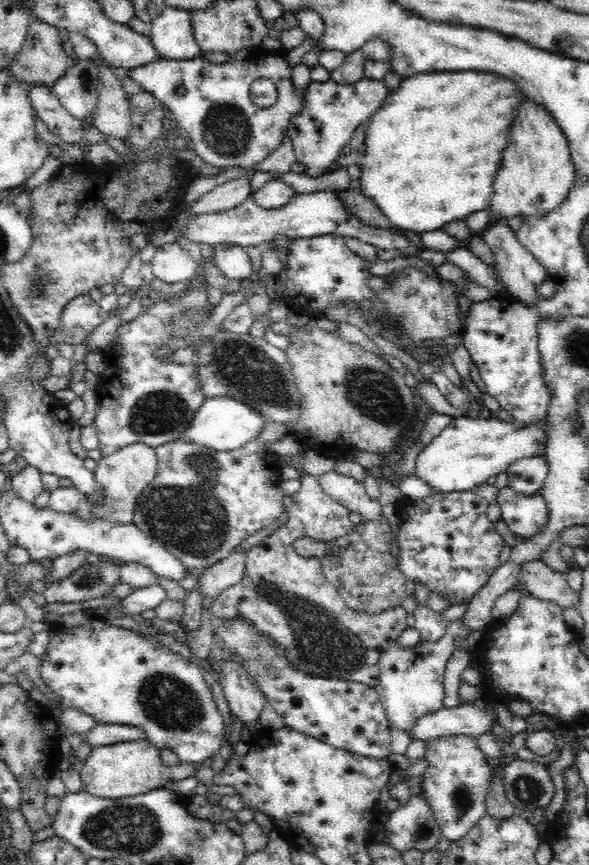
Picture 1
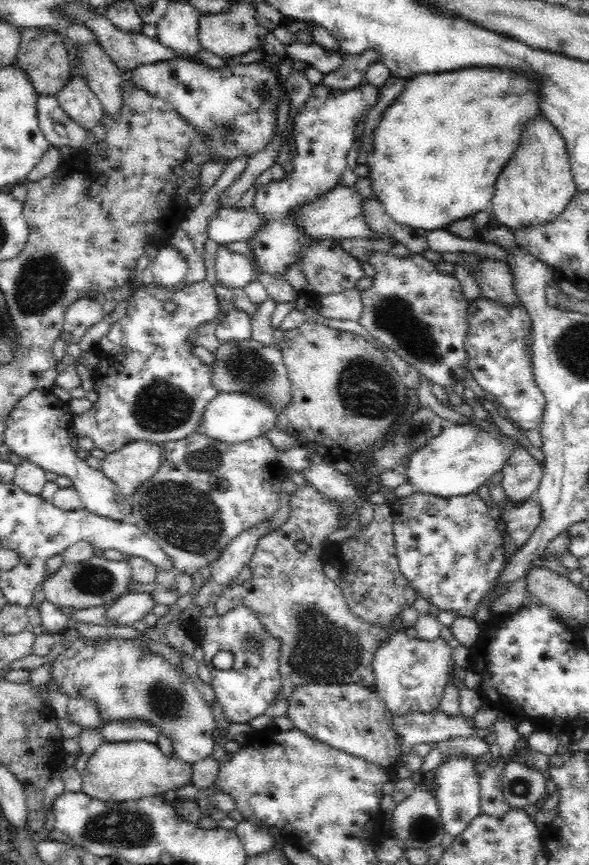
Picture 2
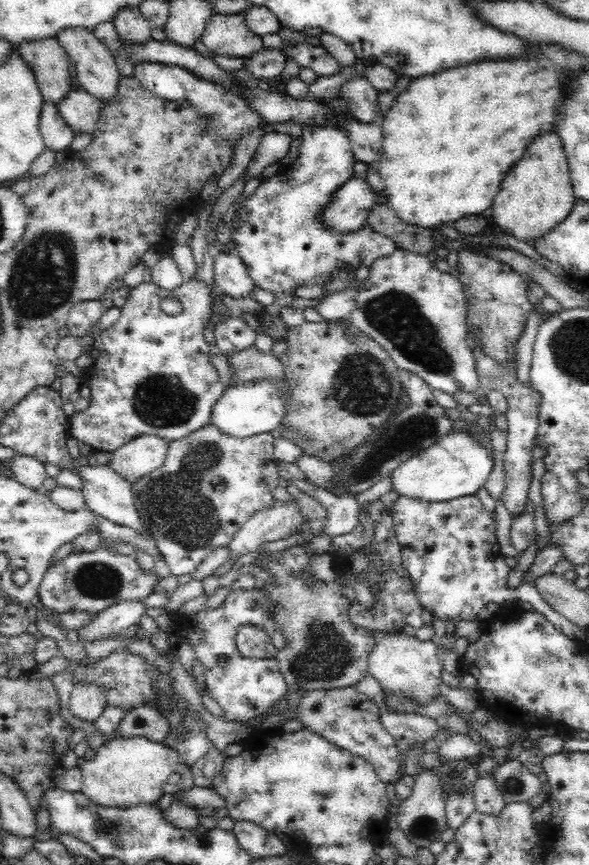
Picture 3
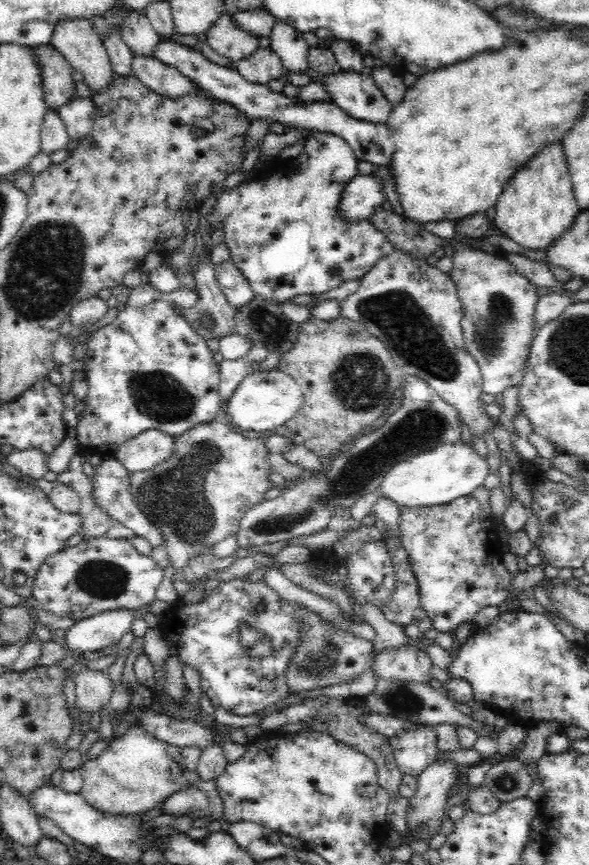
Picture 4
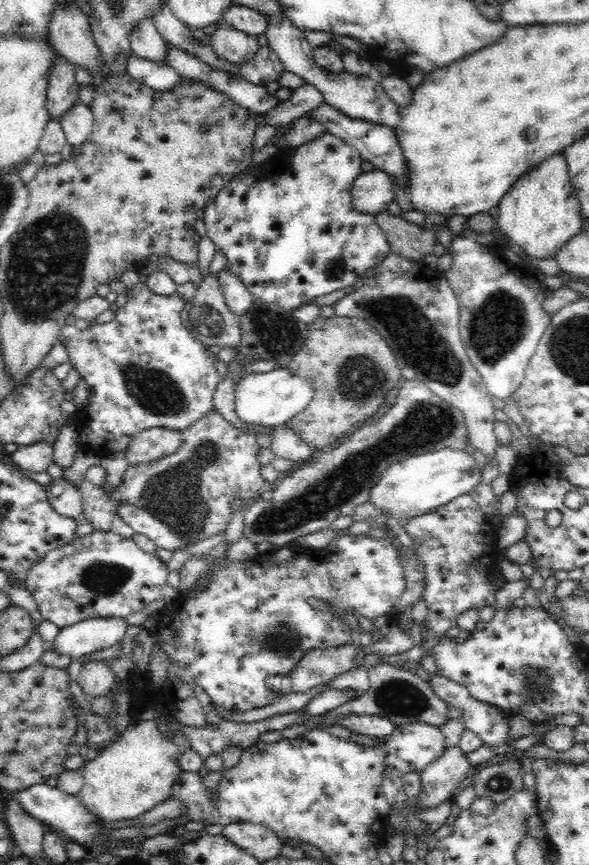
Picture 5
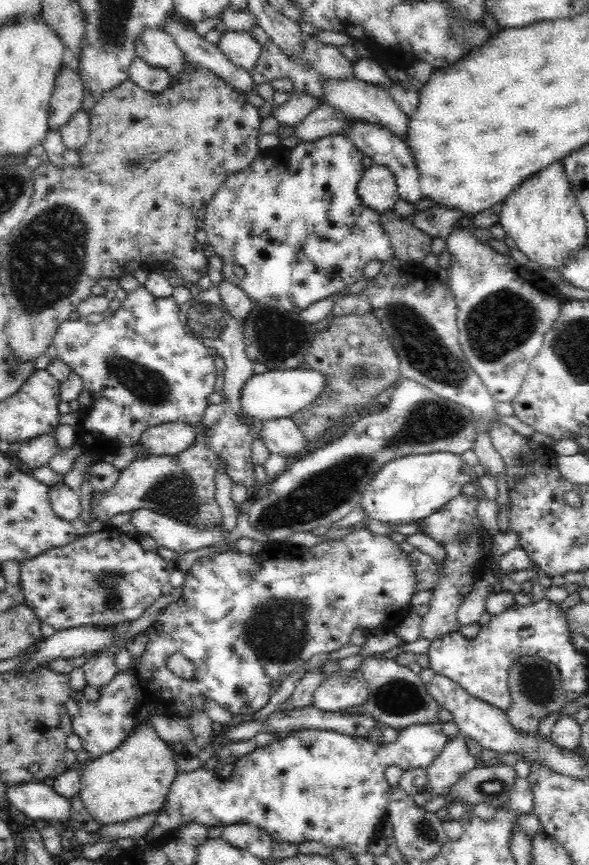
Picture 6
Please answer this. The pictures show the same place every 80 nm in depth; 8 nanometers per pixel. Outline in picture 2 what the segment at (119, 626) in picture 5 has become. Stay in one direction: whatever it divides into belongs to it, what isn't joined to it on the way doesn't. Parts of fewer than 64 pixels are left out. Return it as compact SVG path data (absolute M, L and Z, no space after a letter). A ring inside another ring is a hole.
M153 592L128 593L114 601L114 605L107 610L108 618L116 620L118 624L131 626L154 608L154 599Z

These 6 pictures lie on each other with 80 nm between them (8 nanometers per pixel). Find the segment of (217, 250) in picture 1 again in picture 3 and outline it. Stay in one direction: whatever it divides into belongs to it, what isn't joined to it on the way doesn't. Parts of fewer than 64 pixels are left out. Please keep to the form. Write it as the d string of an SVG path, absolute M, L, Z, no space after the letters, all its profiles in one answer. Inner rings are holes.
M220 252L214 259L214 278L223 294L242 298L255 287L243 260L235 252Z

